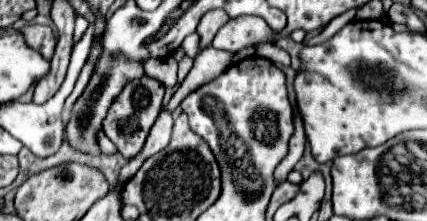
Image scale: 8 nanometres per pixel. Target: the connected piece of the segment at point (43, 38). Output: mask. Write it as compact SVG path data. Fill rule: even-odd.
M28 24L22 28L22 34L26 36L26 42L38 50L44 58L52 60L54 50L56 50L56 36L50 30L50 26L42 26L42 24Z

